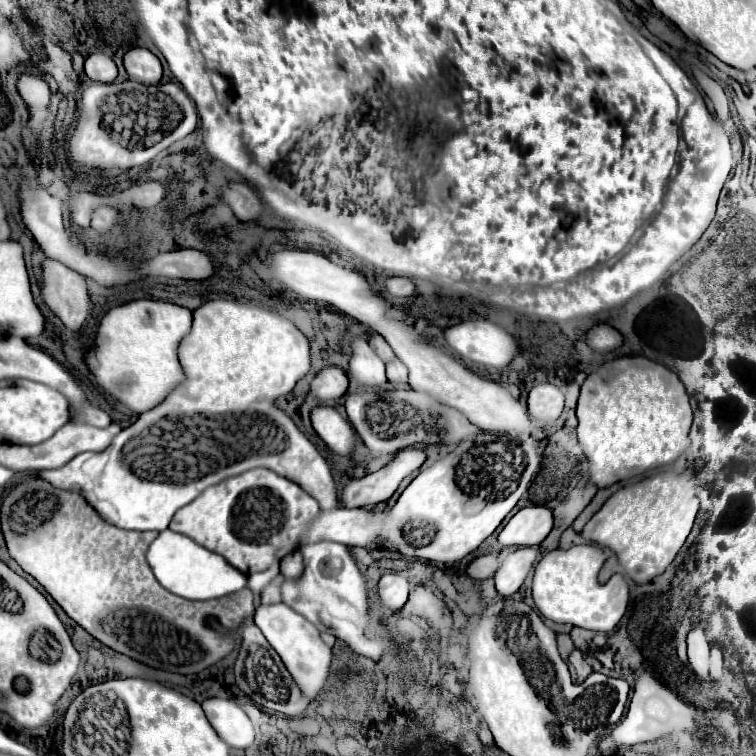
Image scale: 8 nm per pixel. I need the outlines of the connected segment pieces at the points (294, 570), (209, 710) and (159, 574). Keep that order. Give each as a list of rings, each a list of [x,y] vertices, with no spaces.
[[[294,551],[294,553],[290,553],[290,555],[286,555],[284,559],[282,559],[282,565],[280,565],[280,569],[282,569],[282,575],[284,575],[284,579],[298,579],[300,575],[300,561],[302,561],[302,553],[300,551]]]
[[[212,697],[202,701],[202,709],[218,737],[232,749],[246,749],[252,745],[254,727],[238,703]]]
[[[164,529],[158,533],[158,537],[152,541],[148,553],[148,563],[154,571],[154,577],[162,587],[166,587],[170,593],[184,597],[184,599],[194,599],[194,601],[206,601],[206,599],[218,599],[224,595],[230,595],[238,589],[248,586],[248,577],[234,569],[222,555],[216,555],[208,551],[206,547],[196,545],[186,535],[174,533],[170,529]]]

